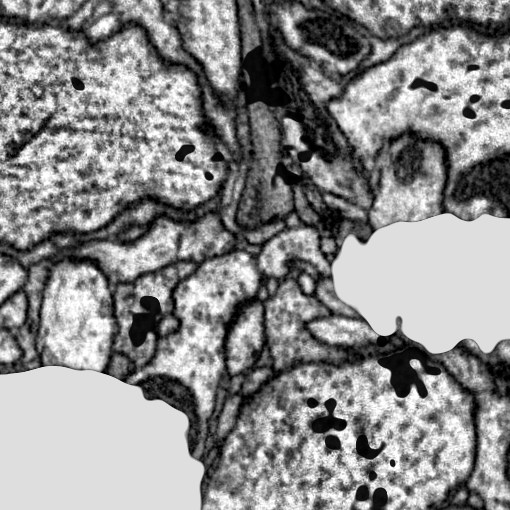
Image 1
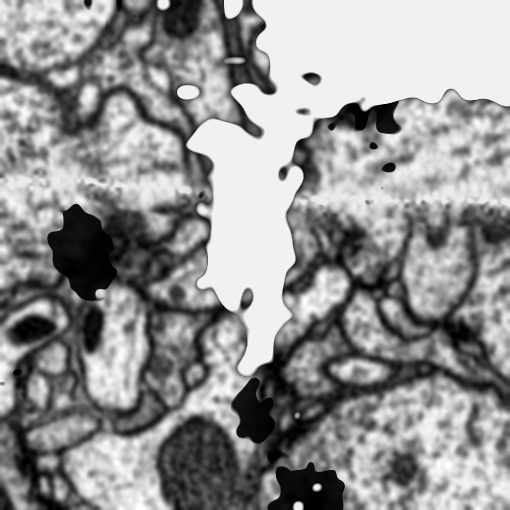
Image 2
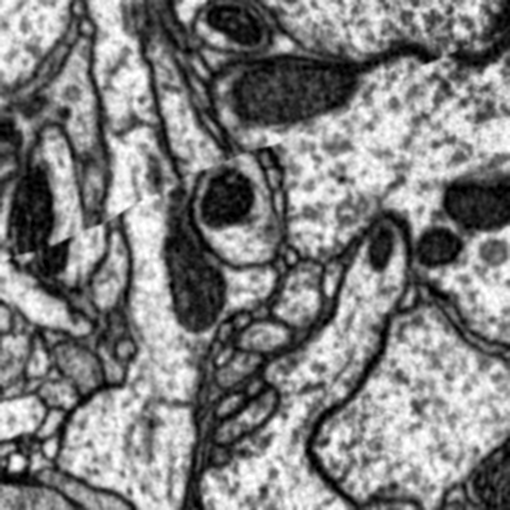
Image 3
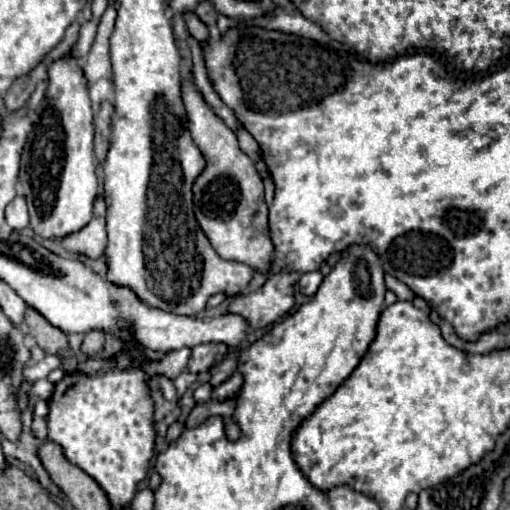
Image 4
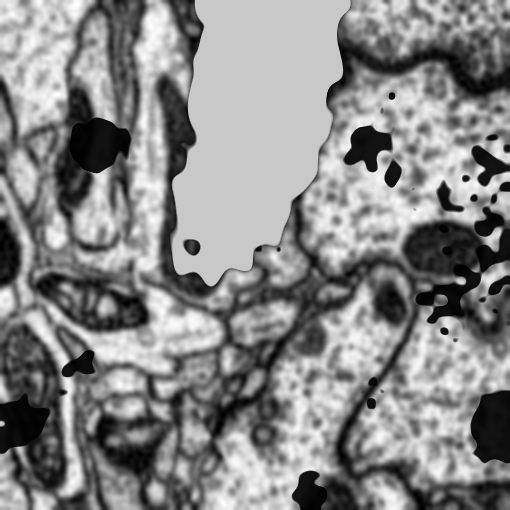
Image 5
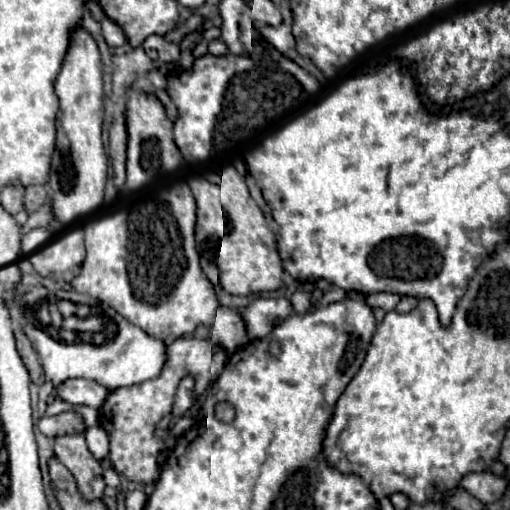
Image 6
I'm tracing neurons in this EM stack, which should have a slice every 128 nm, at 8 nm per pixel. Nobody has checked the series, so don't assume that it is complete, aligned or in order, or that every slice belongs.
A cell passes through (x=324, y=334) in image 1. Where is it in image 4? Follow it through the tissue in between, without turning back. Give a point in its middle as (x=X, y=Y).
(x=74, y=298)

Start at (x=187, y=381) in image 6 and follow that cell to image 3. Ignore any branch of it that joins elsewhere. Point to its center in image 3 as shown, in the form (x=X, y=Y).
(x=244, y=364)

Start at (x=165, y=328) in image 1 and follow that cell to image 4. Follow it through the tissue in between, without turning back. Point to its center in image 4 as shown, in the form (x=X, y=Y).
(x=94, y=343)

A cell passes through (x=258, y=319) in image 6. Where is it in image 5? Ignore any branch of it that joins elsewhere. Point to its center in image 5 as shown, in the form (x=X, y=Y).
(x=331, y=293)

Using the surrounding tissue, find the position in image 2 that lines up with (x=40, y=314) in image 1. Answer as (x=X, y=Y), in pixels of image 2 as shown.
(x=78, y=363)

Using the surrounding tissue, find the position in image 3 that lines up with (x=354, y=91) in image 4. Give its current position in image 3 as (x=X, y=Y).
(x=337, y=101)

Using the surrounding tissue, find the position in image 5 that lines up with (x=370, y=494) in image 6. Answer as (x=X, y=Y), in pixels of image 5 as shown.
(x=415, y=477)

